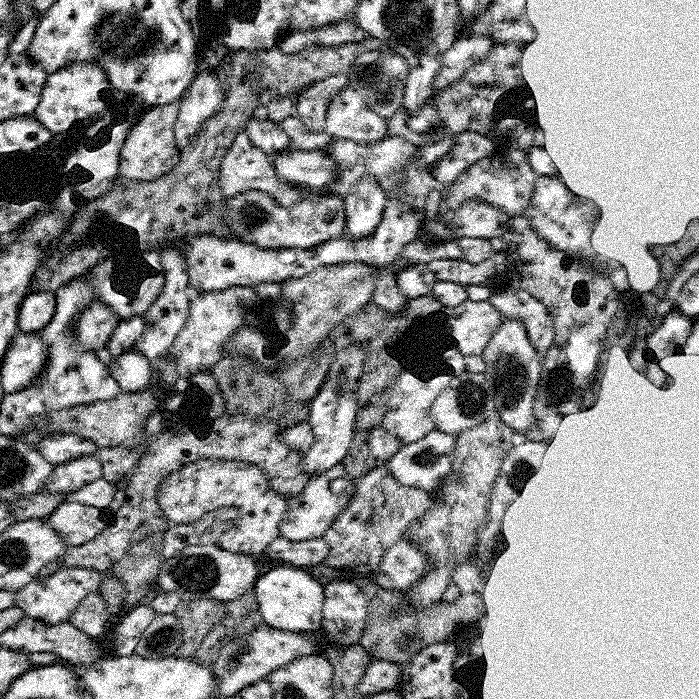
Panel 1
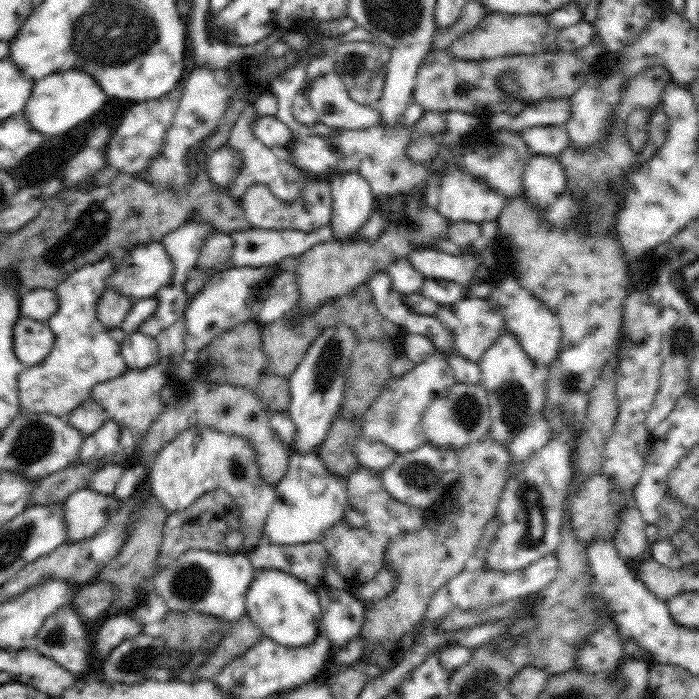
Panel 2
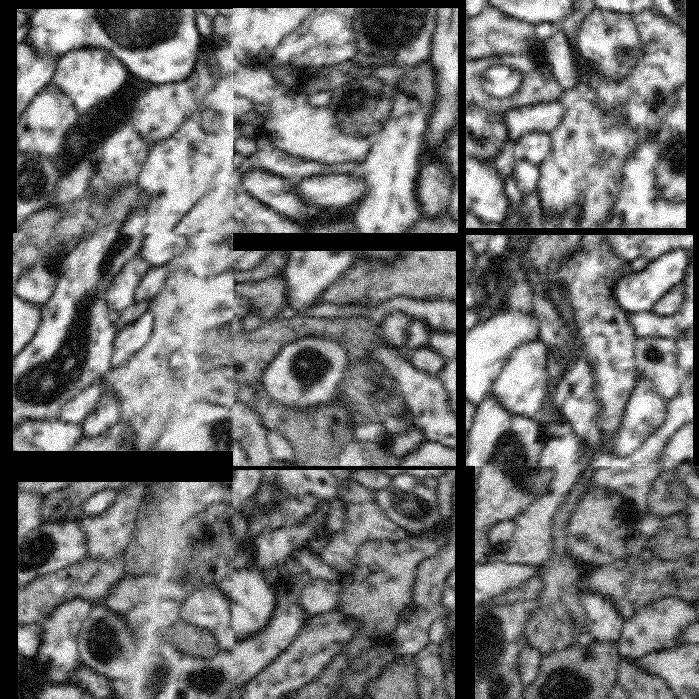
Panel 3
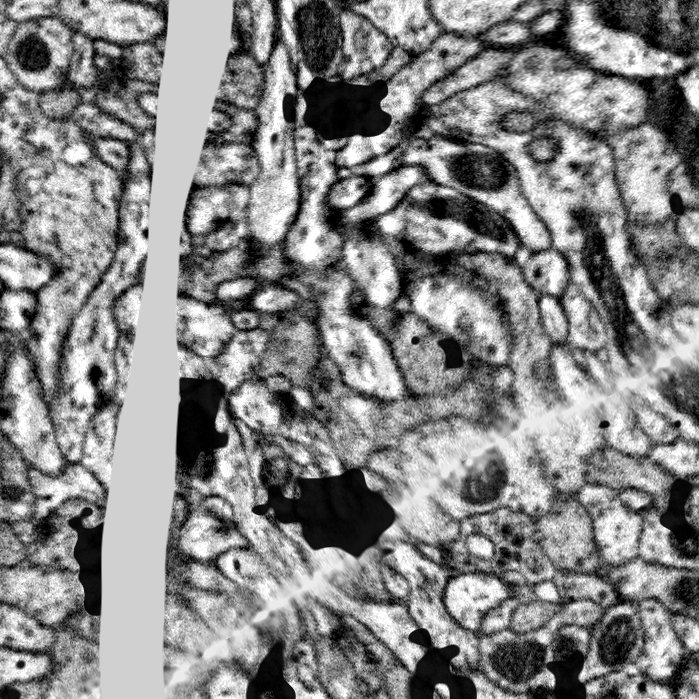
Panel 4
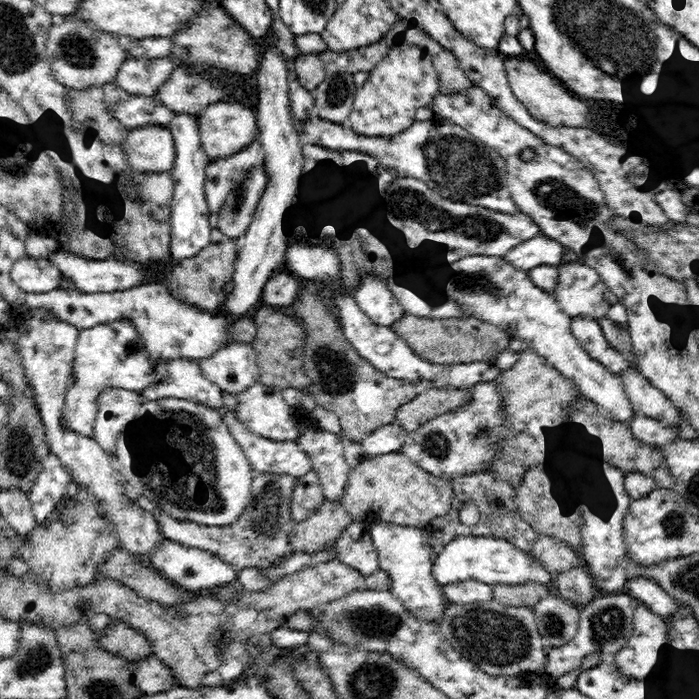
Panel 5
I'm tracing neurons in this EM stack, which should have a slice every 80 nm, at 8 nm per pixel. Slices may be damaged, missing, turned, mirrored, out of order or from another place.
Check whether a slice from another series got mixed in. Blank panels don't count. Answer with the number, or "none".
none

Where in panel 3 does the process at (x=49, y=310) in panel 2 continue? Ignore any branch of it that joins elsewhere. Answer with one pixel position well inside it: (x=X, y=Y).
(x=36, y=286)

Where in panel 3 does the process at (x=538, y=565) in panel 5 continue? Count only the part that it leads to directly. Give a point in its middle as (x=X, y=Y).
(x=241, y=606)

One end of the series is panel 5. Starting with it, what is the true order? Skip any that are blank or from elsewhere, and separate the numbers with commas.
5, 4, 3, 2, 1

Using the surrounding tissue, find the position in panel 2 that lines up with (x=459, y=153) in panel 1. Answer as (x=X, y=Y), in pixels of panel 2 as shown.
(x=443, y=133)

